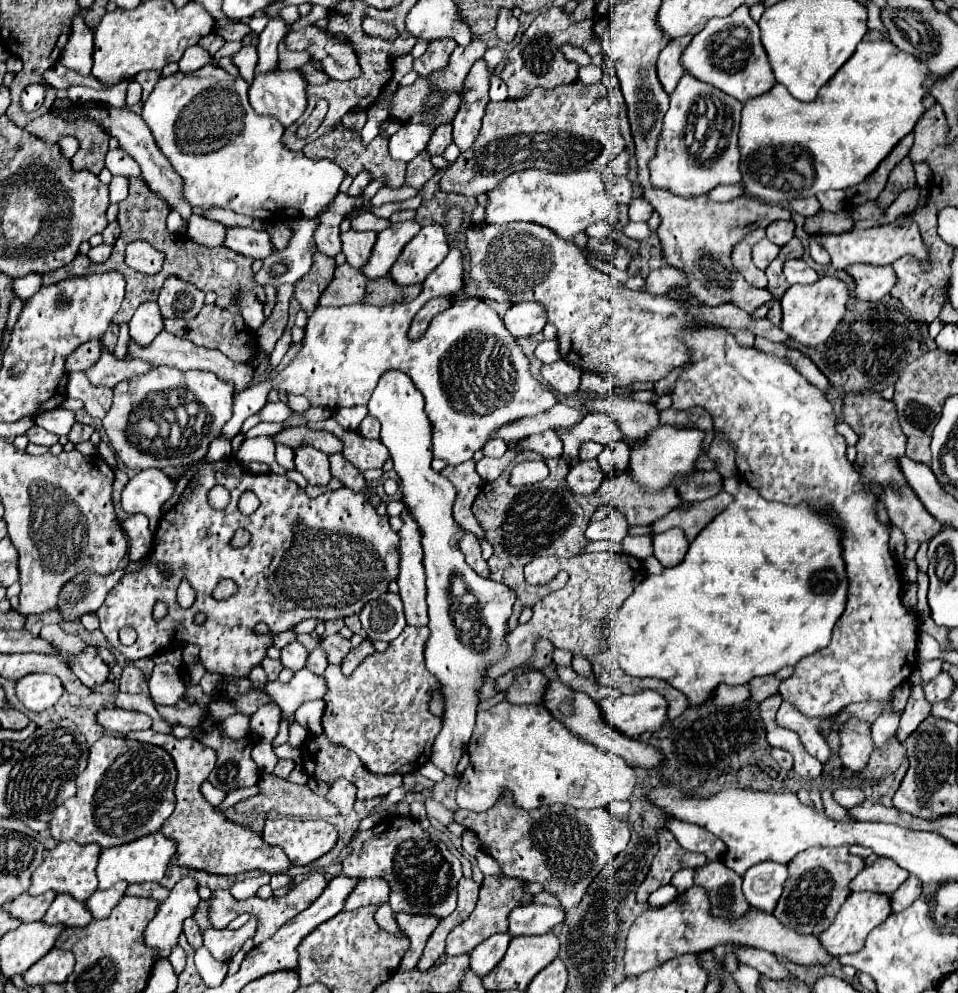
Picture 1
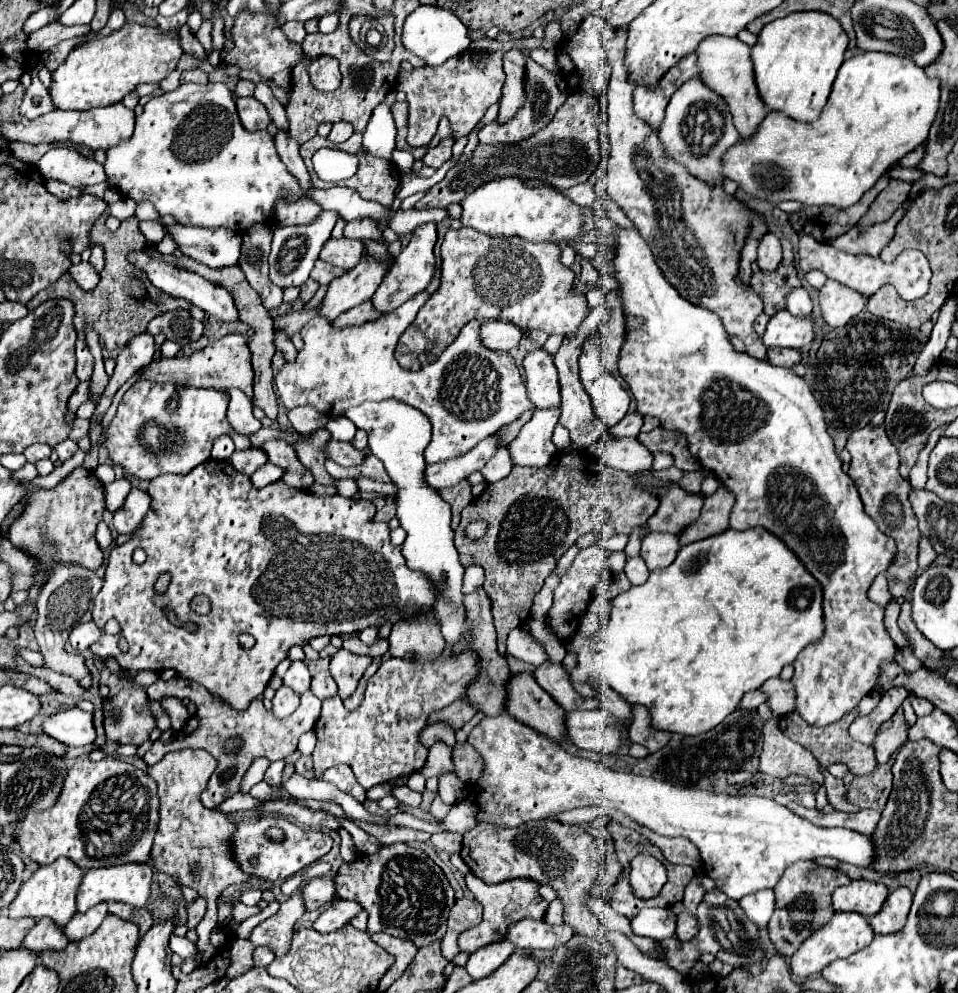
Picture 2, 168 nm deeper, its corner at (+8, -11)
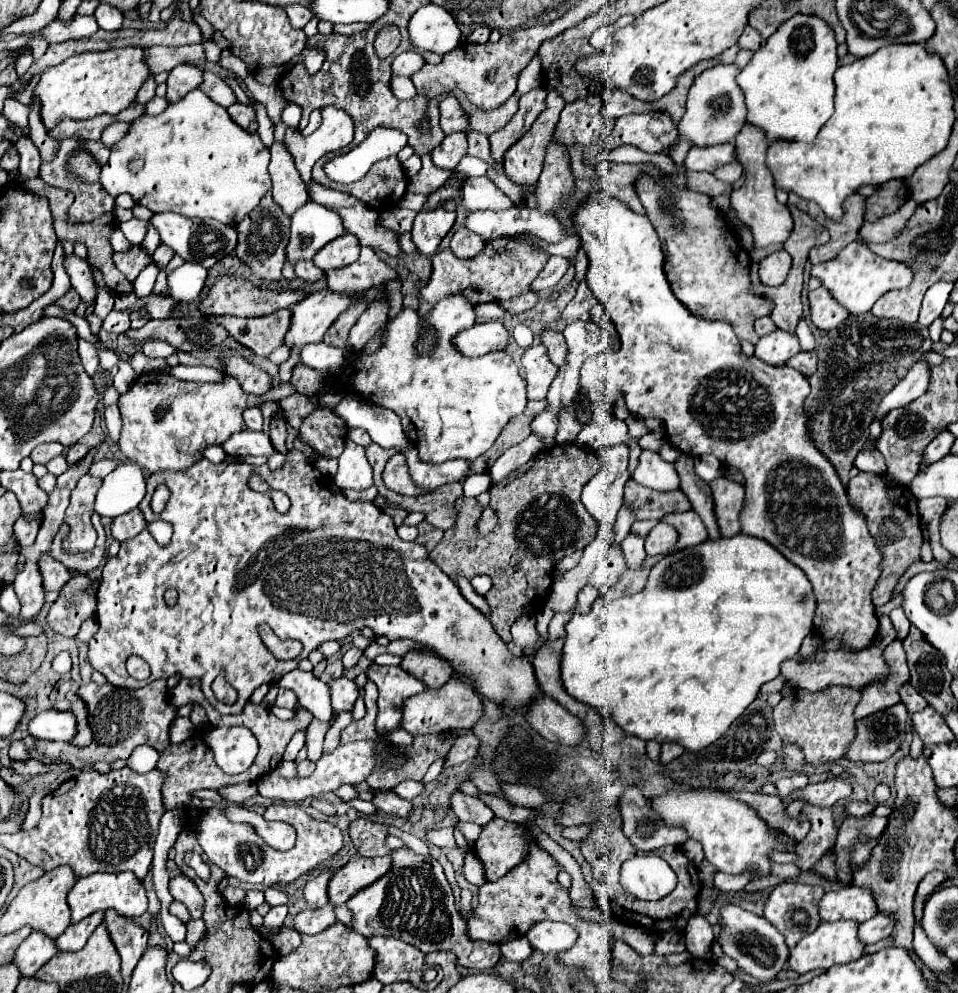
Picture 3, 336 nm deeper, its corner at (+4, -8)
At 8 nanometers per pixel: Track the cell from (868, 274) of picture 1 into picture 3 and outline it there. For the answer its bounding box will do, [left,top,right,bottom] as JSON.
[809,287,849,331]

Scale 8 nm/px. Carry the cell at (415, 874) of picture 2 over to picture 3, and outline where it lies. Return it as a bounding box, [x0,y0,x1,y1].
[347,847,499,969]

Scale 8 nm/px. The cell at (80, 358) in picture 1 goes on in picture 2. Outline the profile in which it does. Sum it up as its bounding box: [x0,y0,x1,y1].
[75,340,93,382]

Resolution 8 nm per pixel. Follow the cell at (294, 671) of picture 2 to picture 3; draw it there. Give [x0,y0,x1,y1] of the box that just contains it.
[277,671,333,723]

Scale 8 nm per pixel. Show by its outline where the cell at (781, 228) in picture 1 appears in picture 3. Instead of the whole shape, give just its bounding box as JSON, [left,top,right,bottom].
[759,249,791,285]

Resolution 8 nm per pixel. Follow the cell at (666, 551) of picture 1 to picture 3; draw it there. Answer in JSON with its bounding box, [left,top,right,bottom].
[645,523,677,557]

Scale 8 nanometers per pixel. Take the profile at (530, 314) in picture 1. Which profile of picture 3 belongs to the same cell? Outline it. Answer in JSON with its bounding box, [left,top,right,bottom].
[453,321,509,357]

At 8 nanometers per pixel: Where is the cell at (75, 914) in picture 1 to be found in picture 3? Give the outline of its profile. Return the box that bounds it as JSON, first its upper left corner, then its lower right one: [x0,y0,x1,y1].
[15,931,57,977]

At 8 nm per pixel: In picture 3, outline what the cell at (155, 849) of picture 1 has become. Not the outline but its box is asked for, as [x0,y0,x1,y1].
[67,871,147,923]

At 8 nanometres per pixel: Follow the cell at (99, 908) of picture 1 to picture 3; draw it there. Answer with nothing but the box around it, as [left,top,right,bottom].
[57,913,105,951]

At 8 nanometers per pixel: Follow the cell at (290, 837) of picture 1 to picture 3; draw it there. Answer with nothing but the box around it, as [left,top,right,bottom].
[197,803,343,887]

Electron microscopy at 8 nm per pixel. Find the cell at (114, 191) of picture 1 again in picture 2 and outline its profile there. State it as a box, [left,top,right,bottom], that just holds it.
[109,198,135,220]

